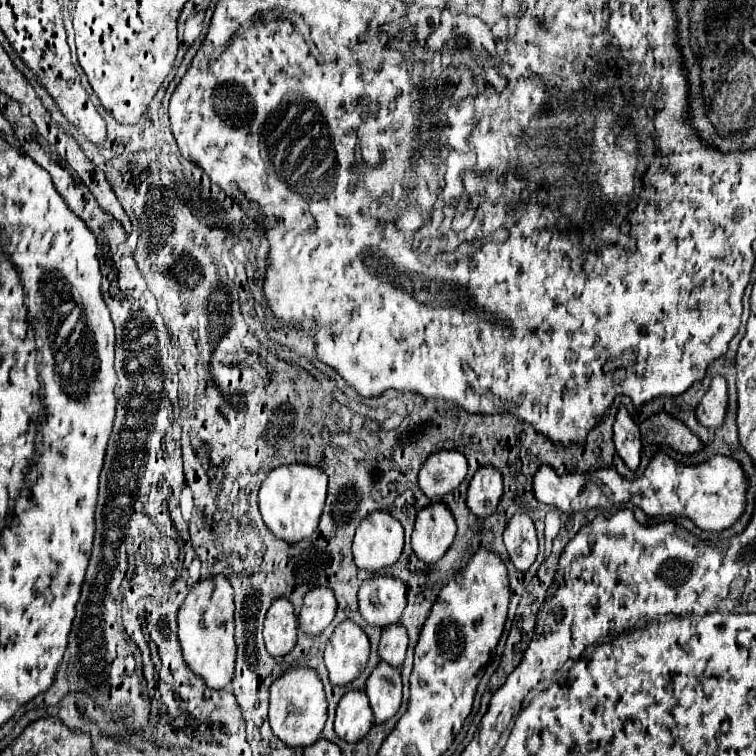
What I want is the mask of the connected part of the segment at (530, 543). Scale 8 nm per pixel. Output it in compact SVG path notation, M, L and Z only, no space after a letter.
M524 513L512 515L504 529L504 545L516 569L526 571L538 555L538 537L534 521Z

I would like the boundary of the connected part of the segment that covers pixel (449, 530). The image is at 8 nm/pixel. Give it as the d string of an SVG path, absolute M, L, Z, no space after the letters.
M436 501L418 511L412 533L412 549L424 563L436 563L450 549L454 535L454 515L446 503Z

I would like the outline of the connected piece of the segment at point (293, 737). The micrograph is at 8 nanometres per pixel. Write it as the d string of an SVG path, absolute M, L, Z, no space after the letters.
M292 667L270 685L270 727L290 747L312 745L326 723L326 695L318 673L310 667Z

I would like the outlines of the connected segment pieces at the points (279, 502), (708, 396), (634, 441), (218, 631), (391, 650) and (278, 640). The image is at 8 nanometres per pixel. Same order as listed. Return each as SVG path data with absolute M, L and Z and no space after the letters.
M290 463L290 465L274 467L266 475L266 479L260 487L260 495L258 495L260 513L262 513L262 519L268 525L268 529L278 539L282 539L290 545L298 543L300 539L310 537L316 531L322 509L324 509L326 485L328 485L328 477L324 473L320 473L320 469L314 465Z
M714 377L710 383L710 389L704 393L704 397L700 399L698 407L696 407L696 419L708 427L708 429L716 429L724 423L726 417L726 379L724 377Z
M620 405L616 419L614 419L614 447L618 455L624 459L624 463L636 471L640 463L640 429L636 421L628 415L626 407Z
M224 575L200 579L192 585L178 609L178 639L188 667L212 689L222 689L232 681L236 643L234 643L234 591Z
M390 625L382 629L382 639L380 639L380 659L388 661L394 667L400 667L406 657L406 647L408 647L408 635L404 625Z
M284 597L276 599L264 619L264 641L268 653L276 659L288 655L296 645L296 631L298 623L290 601Z

